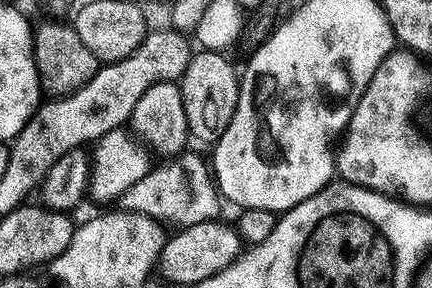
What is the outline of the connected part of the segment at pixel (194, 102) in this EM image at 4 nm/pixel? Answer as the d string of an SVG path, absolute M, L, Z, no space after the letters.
M201 49L193 53L184 75L178 80L182 94L182 108L186 110L186 124L189 135L200 142L214 144L226 132L230 120L236 111L240 95L240 78L238 70L224 59L223 53L215 50Z

